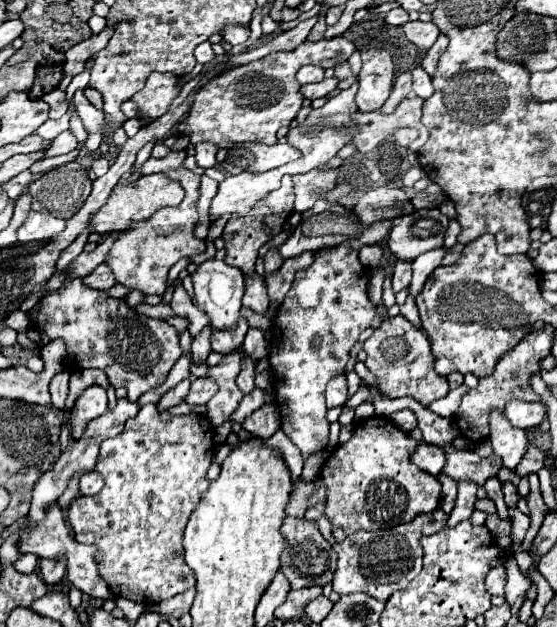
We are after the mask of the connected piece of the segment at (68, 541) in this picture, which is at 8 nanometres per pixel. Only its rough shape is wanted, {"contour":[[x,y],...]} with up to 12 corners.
{"contour":[[57,504],[27,532],[19,548],[67,560],[67,580],[107,598],[97,548],[69,536]]}

